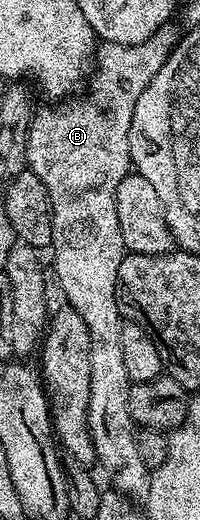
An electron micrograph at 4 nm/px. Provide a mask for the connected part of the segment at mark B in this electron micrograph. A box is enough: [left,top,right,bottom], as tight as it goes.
[26,27,178,499]

